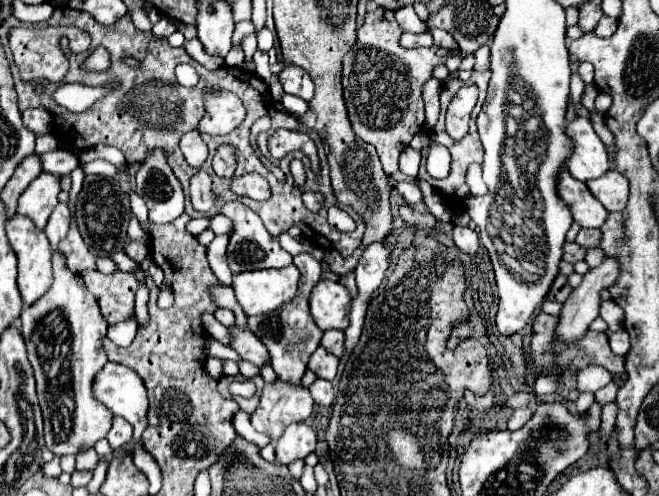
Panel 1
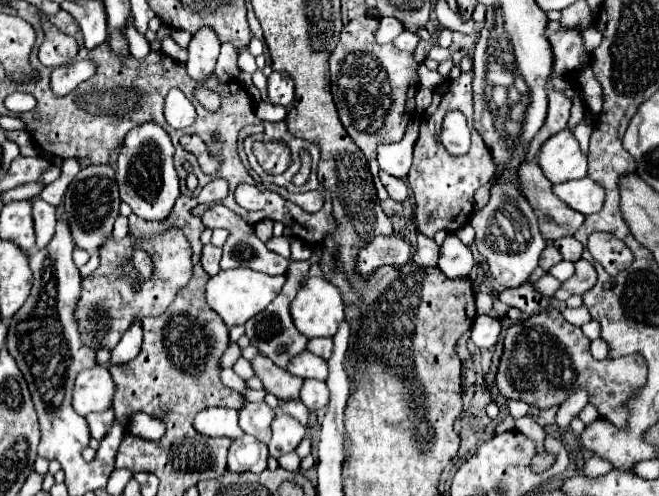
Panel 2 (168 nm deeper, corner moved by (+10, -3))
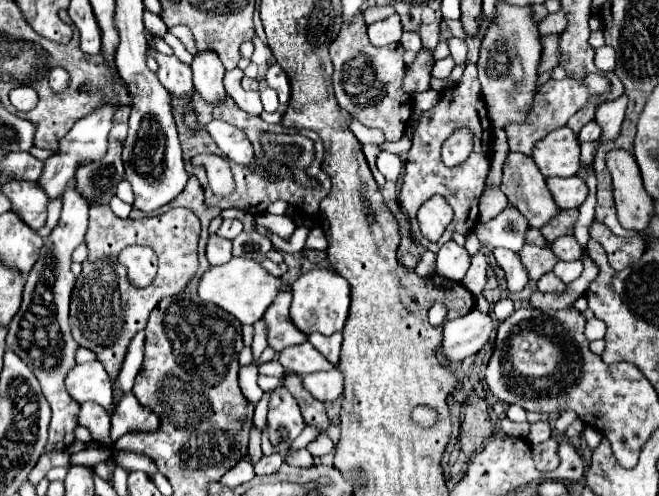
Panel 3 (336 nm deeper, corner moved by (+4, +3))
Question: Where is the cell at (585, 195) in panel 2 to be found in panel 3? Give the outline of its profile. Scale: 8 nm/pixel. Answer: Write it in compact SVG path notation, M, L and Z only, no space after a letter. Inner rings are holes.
M578 175L566 177L566 179L564 177L550 177L550 179L546 179L546 183L548 183L548 189L552 193L554 203L560 209L576 209L588 197L586 181Z

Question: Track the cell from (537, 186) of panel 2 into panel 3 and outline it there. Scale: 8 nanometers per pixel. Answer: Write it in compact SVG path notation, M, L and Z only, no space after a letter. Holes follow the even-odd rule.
M508 153L506 161L504 161L504 169L502 169L502 185L500 189L506 193L508 203L512 207L516 207L530 223L530 227L540 229L542 225L546 225L558 211L554 199L550 197L550 191L546 187L546 179L542 177L542 173L538 171L538 167L534 165L534 161L528 155L522 153Z

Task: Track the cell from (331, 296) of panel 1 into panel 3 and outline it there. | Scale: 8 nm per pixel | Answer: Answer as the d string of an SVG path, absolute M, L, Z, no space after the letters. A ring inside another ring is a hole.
M312 269L294 281L290 291L292 291L290 319L300 331L304 331L306 335L310 333L332 335L336 331L342 331L350 307L350 287L336 271Z

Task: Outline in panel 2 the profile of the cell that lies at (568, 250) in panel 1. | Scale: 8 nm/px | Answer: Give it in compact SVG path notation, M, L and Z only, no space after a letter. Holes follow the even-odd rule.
M548 245L544 251L542 251L542 255L540 255L540 267L542 269L550 269L550 267L554 267L556 263L560 263L562 261L562 257L560 257L560 251L556 251L554 249L554 245Z

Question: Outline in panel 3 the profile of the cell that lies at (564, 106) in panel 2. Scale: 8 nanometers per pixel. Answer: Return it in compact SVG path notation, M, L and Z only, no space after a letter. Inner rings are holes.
M592 73L592 75L586 75L584 79L572 79L572 77L566 77L562 81L546 81L540 91L536 93L534 101L532 101L532 107L528 111L528 117L524 123L508 123L504 127L506 131L506 137L508 137L508 147L510 151L518 151L518 153L524 153L524 155L530 155L532 153L532 147L538 139L542 139L546 133L558 129L558 127L564 127L566 121L576 113L580 111L590 99L594 99L596 95L604 95L610 91L610 81L604 77L604 75L598 75L598 73Z

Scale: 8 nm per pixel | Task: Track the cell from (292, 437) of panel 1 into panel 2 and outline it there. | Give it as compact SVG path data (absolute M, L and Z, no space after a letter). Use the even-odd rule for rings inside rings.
M278 413L272 423L272 439L268 443L270 457L278 459L280 455L294 451L304 439L304 435L306 435L304 425L300 425L296 419L292 419L286 413Z

